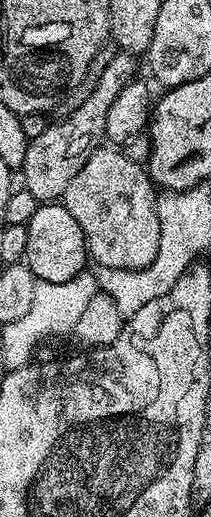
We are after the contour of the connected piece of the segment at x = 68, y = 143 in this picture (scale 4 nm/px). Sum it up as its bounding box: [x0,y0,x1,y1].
[22,51,137,202]

